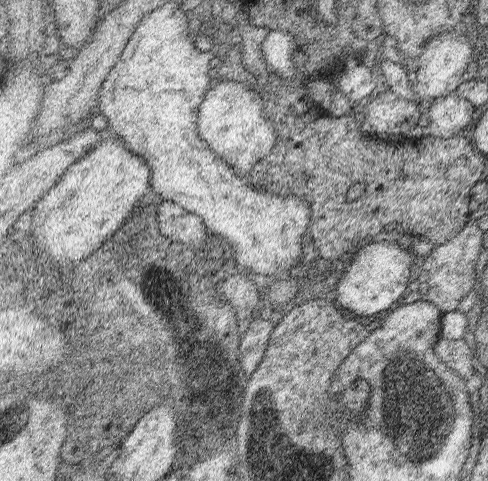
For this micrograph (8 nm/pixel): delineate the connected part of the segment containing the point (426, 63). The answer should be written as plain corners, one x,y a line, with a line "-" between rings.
459,28
443,32
439,36
433,36
431,40
425,44
423,55
421,56
421,66
415,72
415,89
417,92
418,102
421,106
424,100
435,100
442,98
450,93
456,93
457,88
463,82
461,76
464,70
472,61
472,46
466,37
466,29

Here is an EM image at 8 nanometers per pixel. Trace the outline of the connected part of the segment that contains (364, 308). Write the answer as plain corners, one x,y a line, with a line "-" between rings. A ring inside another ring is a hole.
398,240
374,241
360,248
354,255
354,261
340,275
337,302
359,316
372,316
390,310
398,300
404,298
409,291
410,276
414,272
418,254
415,249
404,249

